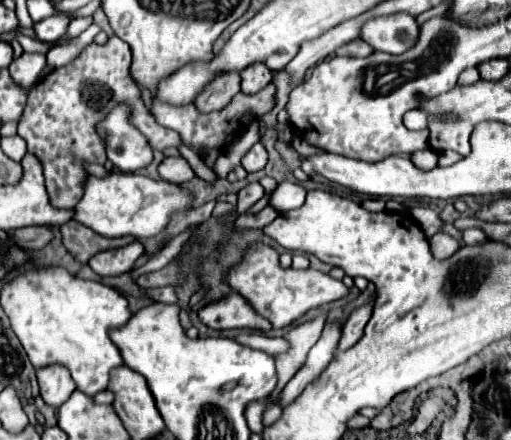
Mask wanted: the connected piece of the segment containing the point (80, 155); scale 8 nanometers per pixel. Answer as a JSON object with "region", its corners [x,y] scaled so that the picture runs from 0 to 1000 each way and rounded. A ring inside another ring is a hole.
{"region":[[[219,82],[204,105],[176,100],[141,145],[102,159],[55,214],[47,264],[35,277],[35,309],[51,318],[55,345],[74,355],[74,364],[82,368],[90,432],[106,468],[145,473],[164,441],[164,418],[172,405],[164,373],[207,373],[204,323],[188,305],[184,286],[215,255],[223,236],[250,232],[262,245],[258,282],[290,314],[301,341],[356,332],[356,314],[348,314],[348,300],[313,286],[282,241],[274,205],[254,173],[254,145],[254,105],[231,82]]]}

